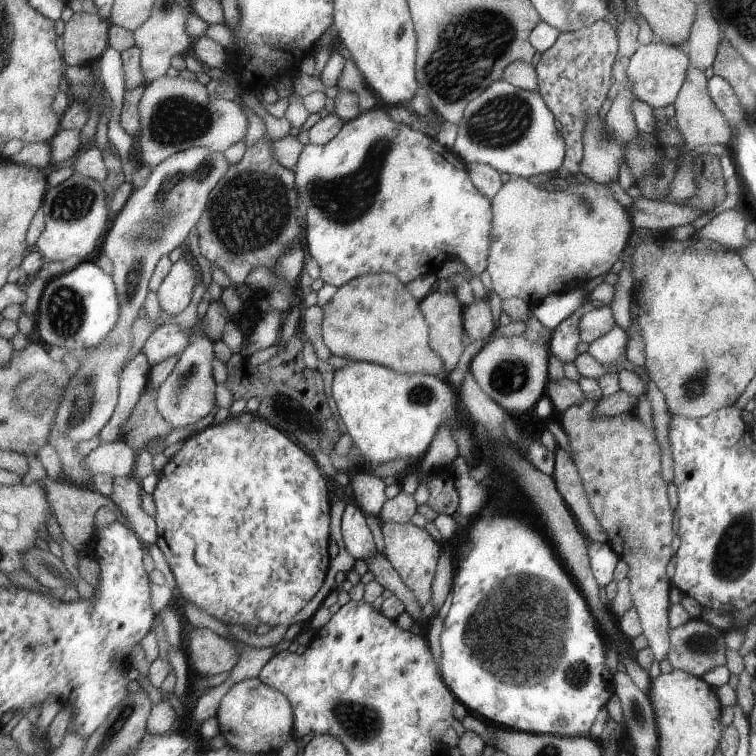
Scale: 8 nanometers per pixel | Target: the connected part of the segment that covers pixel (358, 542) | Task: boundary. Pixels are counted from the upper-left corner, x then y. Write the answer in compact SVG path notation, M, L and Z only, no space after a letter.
M346 506L342 516L342 537L347 552L356 561L370 562L378 552L367 516L358 506Z

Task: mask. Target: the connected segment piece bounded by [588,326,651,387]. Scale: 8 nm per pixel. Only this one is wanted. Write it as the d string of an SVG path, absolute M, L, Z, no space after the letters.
M614 326L608 334L600 336L600 338L590 344L588 353L599 362L604 362L605 364L618 361L618 366L608 366L608 368L635 371L640 376L641 381L648 387L648 382L651 382L651 380L646 373L646 369L643 367L634 367L634 364L628 362L628 358L626 358L628 342L629 335L620 326Z

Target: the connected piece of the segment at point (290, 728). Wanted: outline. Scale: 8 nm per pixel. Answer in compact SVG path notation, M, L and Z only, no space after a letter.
M258 677L234 684L222 696L216 715L226 744L242 754L278 754L295 736L295 716L288 698Z

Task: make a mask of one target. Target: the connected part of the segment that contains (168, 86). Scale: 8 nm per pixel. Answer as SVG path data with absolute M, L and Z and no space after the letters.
M165 75L146 85L138 110L140 110L142 126L137 139L140 141L144 163L152 167L156 167L168 156L189 147L202 147L212 152L223 152L239 140L244 140L248 128L248 116L240 105L234 101L210 98L206 85L200 84L199 81L182 78L180 75L174 78Z

